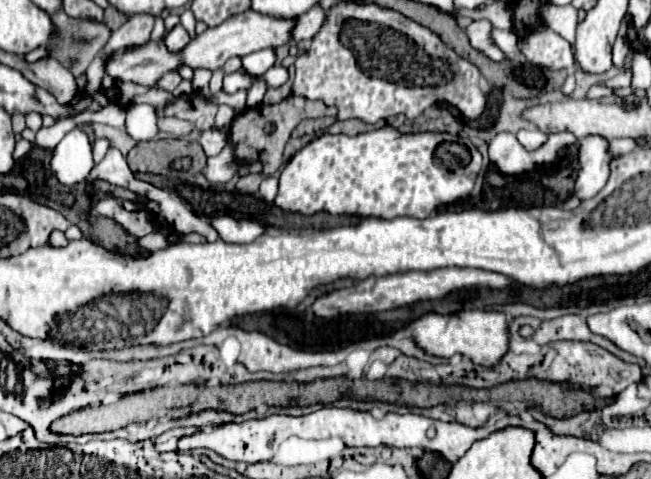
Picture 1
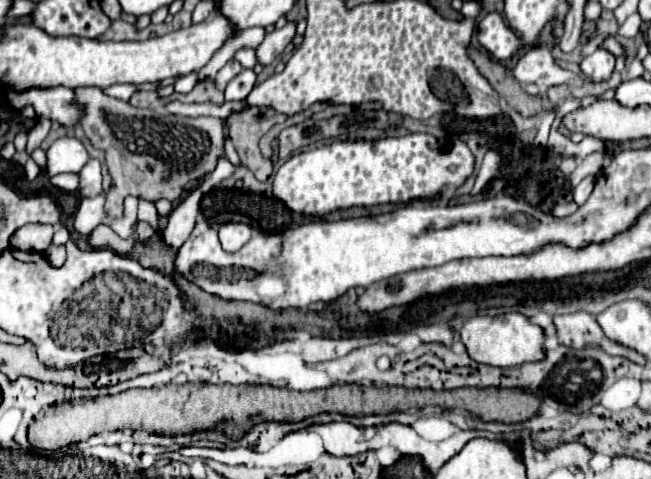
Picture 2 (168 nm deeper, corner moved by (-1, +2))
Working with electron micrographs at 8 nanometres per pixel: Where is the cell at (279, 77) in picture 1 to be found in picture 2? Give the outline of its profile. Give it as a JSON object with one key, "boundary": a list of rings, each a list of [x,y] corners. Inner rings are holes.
{"boundary":[[[243,70],[239,76],[235,76],[227,88],[225,88],[225,100],[245,100],[255,84],[255,72]]]}

